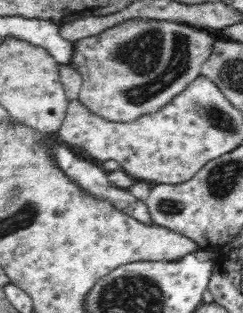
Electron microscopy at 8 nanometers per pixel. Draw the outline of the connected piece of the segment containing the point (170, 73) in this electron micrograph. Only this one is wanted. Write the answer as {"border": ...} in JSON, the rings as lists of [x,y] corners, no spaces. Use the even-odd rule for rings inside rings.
{"border":[[[128,19],[122,21],[100,35],[92,35],[76,43],[76,53],[72,67],[82,73],[82,89],[78,101],[96,117],[110,123],[132,123],[142,115],[150,115],[166,107],[178,93],[186,89],[188,83],[202,75],[202,65],[214,53],[218,37],[210,31],[182,25],[176,21],[156,21],[156,19]]]}

